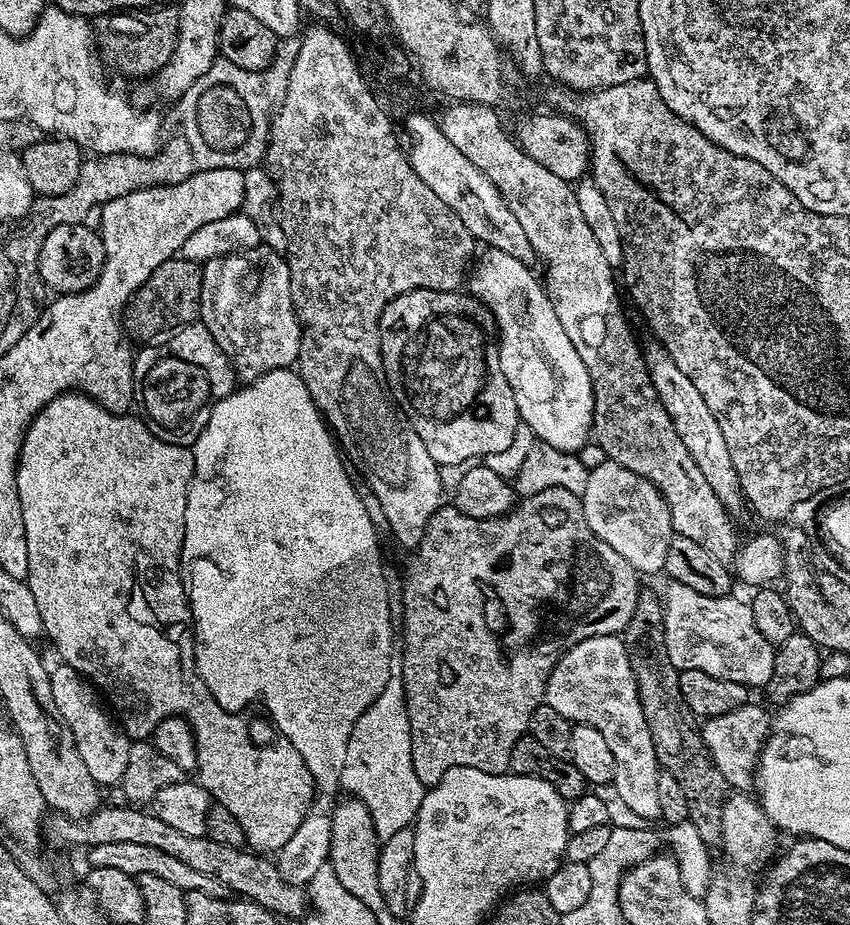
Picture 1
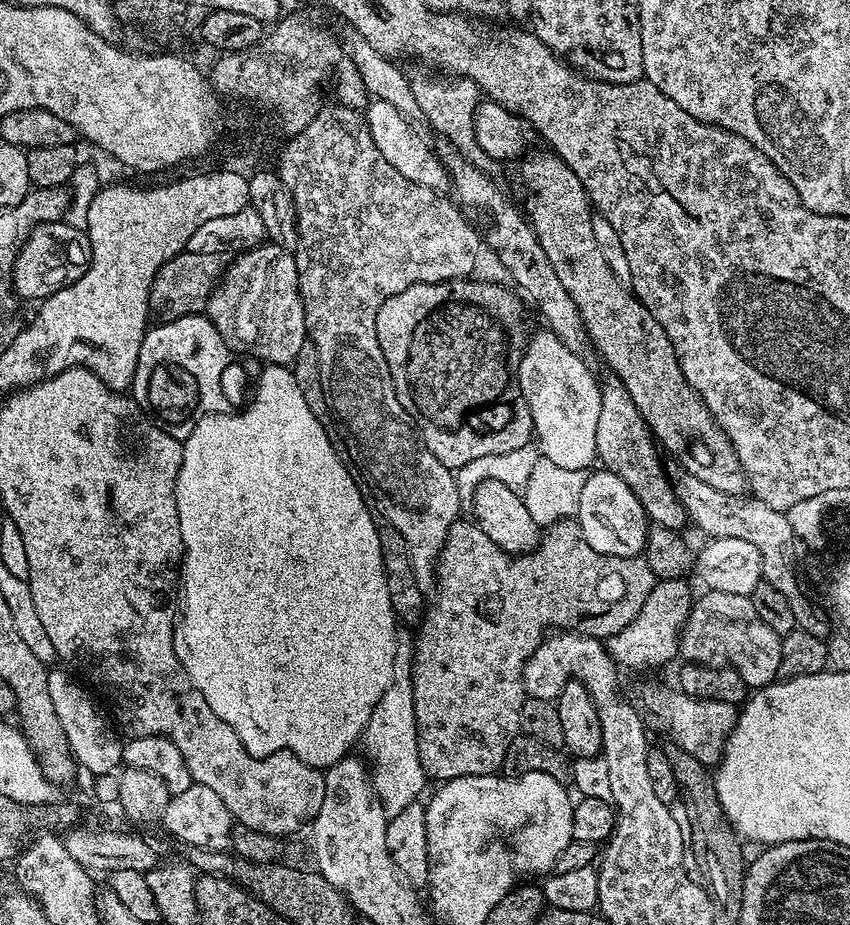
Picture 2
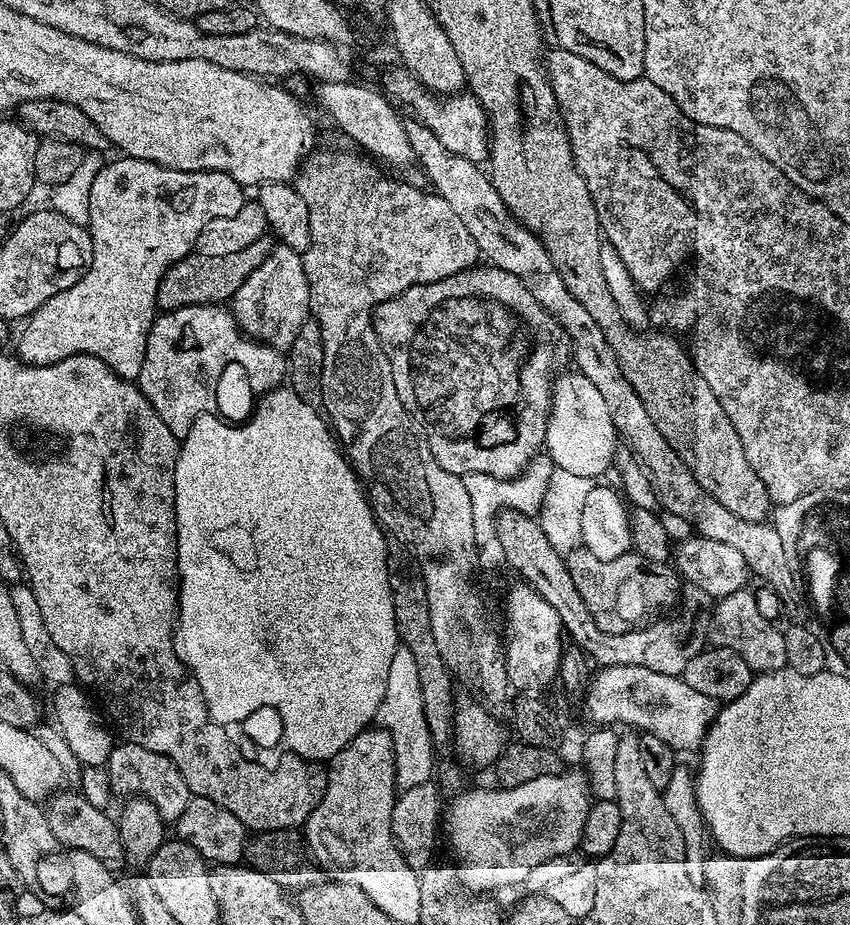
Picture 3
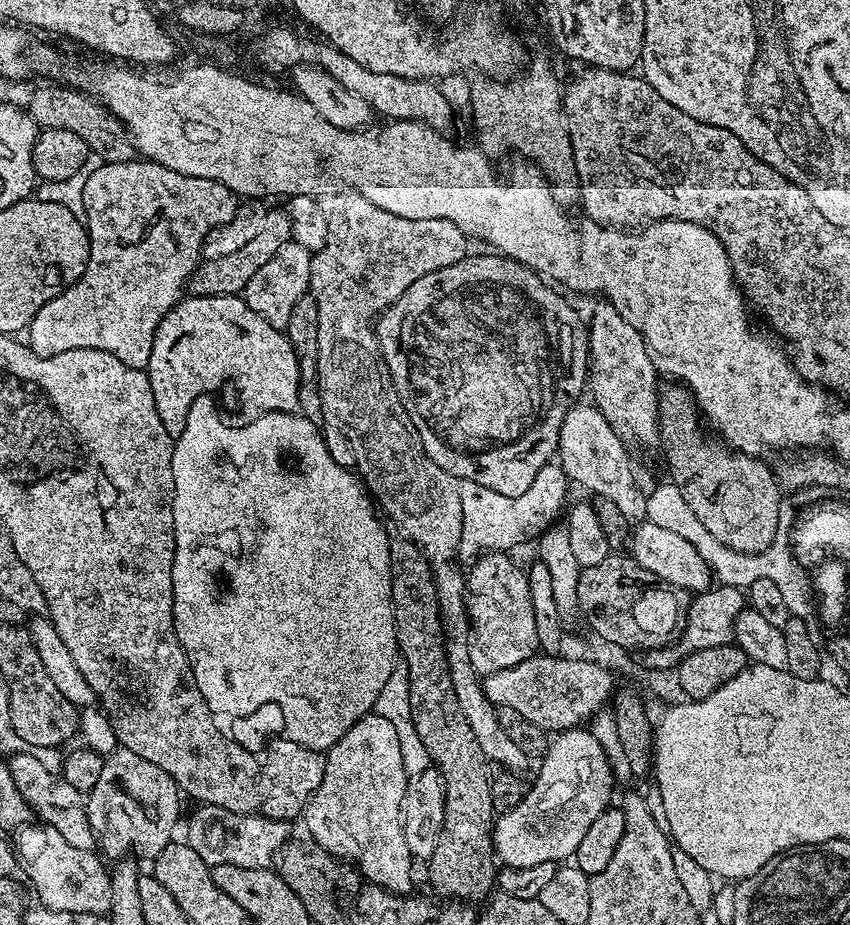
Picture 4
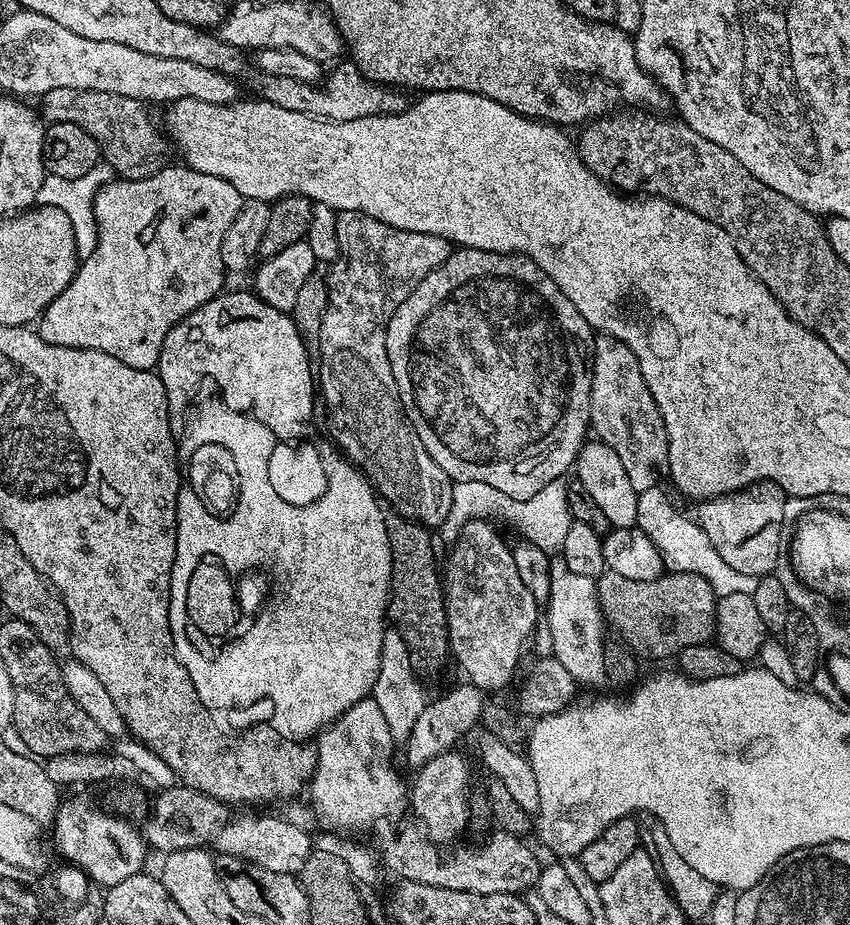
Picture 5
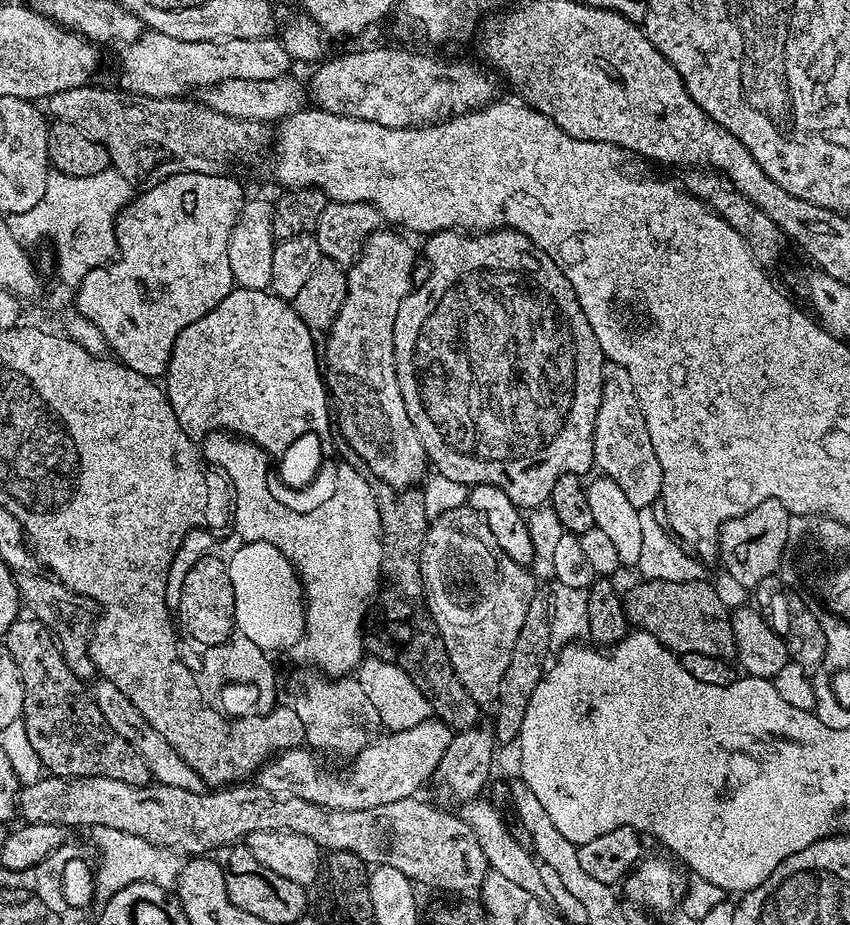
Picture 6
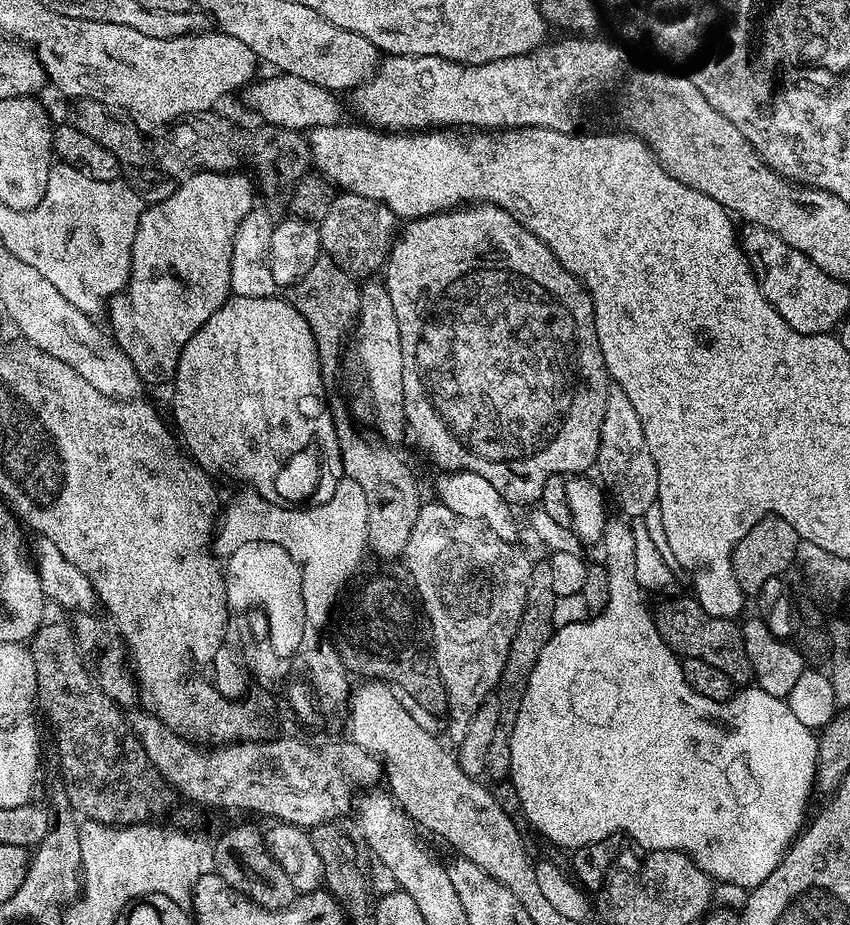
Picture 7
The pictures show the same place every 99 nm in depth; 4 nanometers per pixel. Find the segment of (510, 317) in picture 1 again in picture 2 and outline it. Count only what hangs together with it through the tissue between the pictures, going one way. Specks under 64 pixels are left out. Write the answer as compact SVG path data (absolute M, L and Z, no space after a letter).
M549 330L531 333L524 349L524 357L516 371L516 380L520 383L520 392L528 404L532 415L532 430L535 443L540 449L541 457L566 470L588 470L597 459L596 431L598 430L598 410L600 409L600 384L592 377L589 365L566 346Z

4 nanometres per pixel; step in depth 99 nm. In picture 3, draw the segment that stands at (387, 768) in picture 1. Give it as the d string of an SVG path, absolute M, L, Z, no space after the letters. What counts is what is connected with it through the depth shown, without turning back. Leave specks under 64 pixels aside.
M403 646L394 650L394 658L390 662L390 678L386 678L386 694L382 694L382 702L376 711L375 723L388 733L394 754L396 767L396 787L403 790L410 786L422 786L429 783L432 777L432 743L434 738L428 730L428 720L424 717L424 699L422 698L418 662L414 662L414 654Z

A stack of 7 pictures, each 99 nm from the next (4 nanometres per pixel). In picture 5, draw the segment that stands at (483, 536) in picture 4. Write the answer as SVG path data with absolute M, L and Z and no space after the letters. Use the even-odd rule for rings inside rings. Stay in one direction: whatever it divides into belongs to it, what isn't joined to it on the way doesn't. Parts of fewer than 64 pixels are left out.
M563 479L550 482L550 486L542 486L542 490L538 490L538 494L534 494L534 498L529 500L510 500L500 495L499 492L493 492L491 488L485 488L483 486L477 487L474 484L466 484L463 482L456 482L452 484L452 502L454 505L454 520L457 525L465 524L470 518L470 514L488 514L484 512L492 511L497 512L504 520L509 520L510 523L516 527L517 537L523 538L527 543L538 546L538 550L549 554L556 554L563 549L566 542L566 534L570 530L572 525L572 515L568 509L568 484ZM476 492L476 496L480 500L472 501L472 495ZM476 511L476 512L472 512Z

